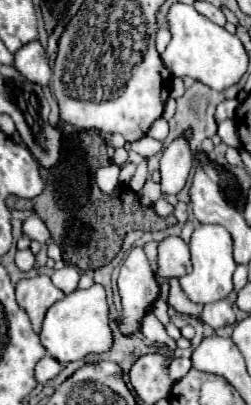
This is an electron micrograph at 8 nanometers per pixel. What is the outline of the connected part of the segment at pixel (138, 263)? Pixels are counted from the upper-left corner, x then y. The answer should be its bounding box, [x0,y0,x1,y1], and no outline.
[118,246,158,334]

